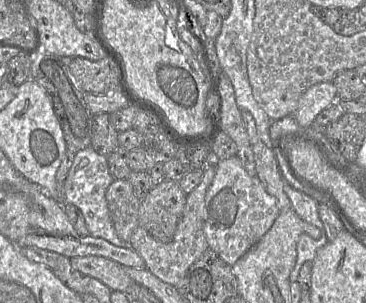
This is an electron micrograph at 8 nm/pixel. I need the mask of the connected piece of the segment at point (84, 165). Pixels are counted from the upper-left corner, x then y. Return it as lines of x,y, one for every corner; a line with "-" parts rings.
91,147
80,150
75,155
73,164
63,185
63,202
67,204
72,204
81,211
85,220
86,227
89,231
89,236
105,239
109,243
120,248
133,249
129,242
123,241
118,236
108,208
106,191
114,180
115,179
109,171
107,156
98,154

